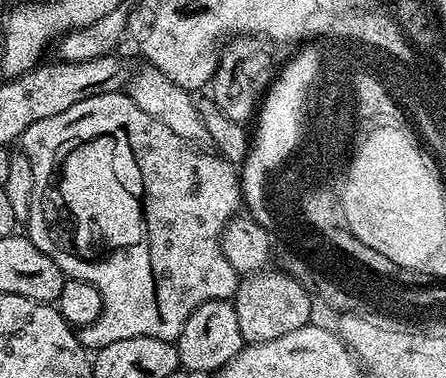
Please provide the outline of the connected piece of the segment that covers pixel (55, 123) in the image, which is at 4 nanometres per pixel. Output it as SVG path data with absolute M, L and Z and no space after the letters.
M127 93L99 94L90 96L66 111L55 116L48 116L32 124L20 137L20 148L30 160L33 169L34 192L31 193L30 216L24 223L26 236L35 244L70 244L70 260L82 260L82 270L114 270L114 290L108 290L103 297L104 311L100 318L79 331L80 342L90 352L106 348L106 344L114 344L114 340L130 340L138 336L161 338L172 342L182 332L182 324L206 300L231 299L238 285L238 273L220 249L220 238L229 221L237 217L241 209L240 175L237 167L227 159L215 153L199 154L197 147L191 142L182 140L178 132L170 132L162 120L147 115L138 108Z

